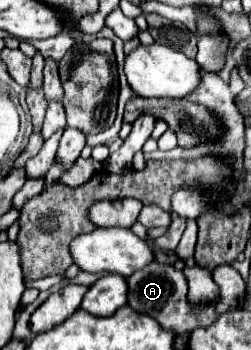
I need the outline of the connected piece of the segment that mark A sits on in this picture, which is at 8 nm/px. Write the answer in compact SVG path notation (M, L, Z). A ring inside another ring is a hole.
M155 260L145 266L145 270L137 270L137 274L131 274L127 278L127 286L127 304L137 312L155 318L163 330L173 330L173 334L191 332L195 328L207 328L217 320L213 306L207 306L201 314L193 314L187 300L187 280L183 272L173 264L161 264Z

